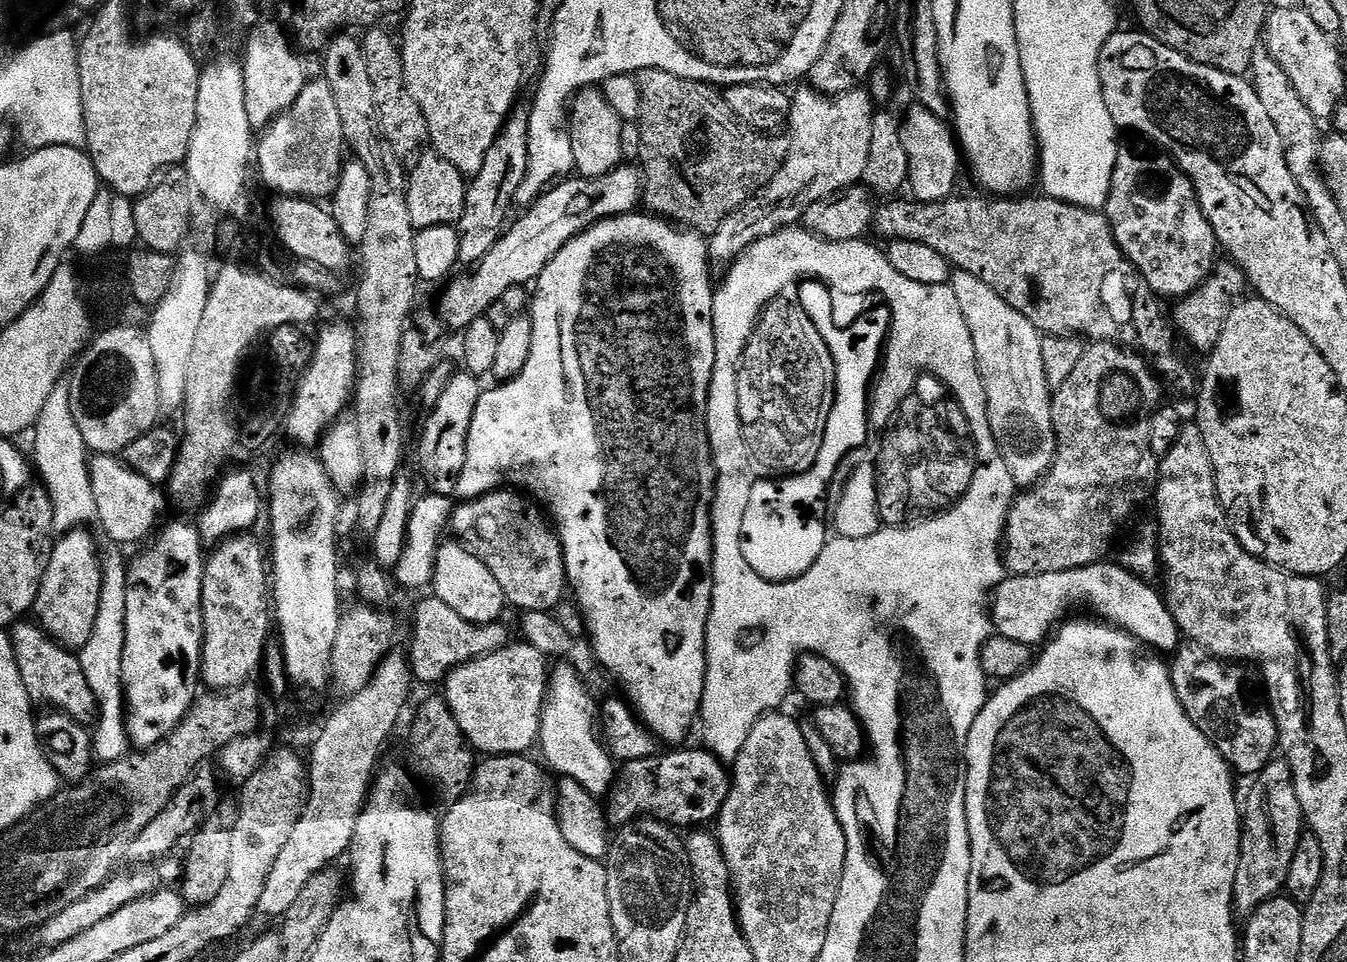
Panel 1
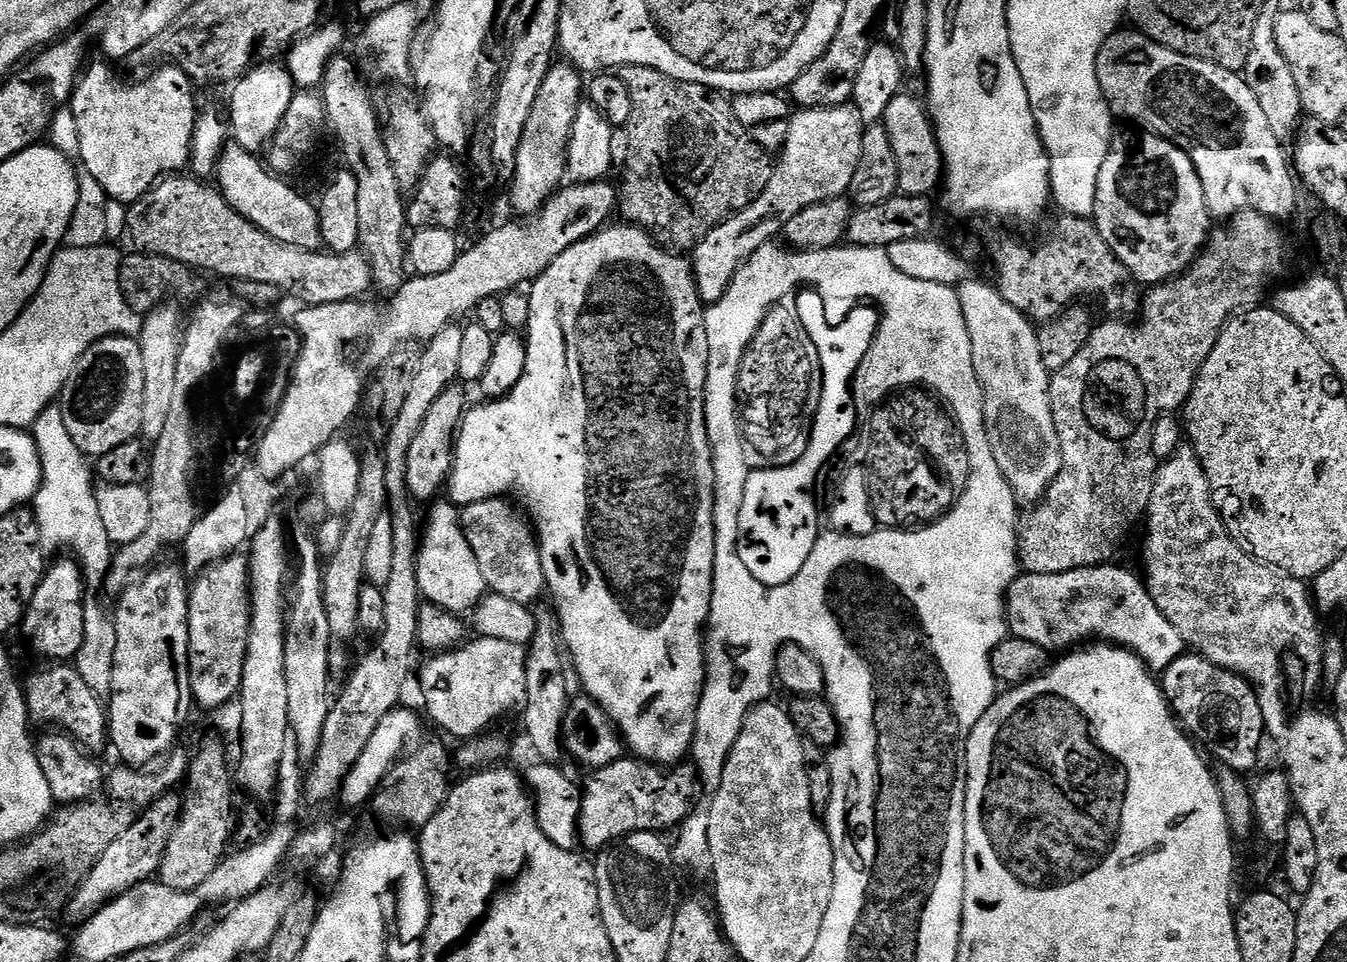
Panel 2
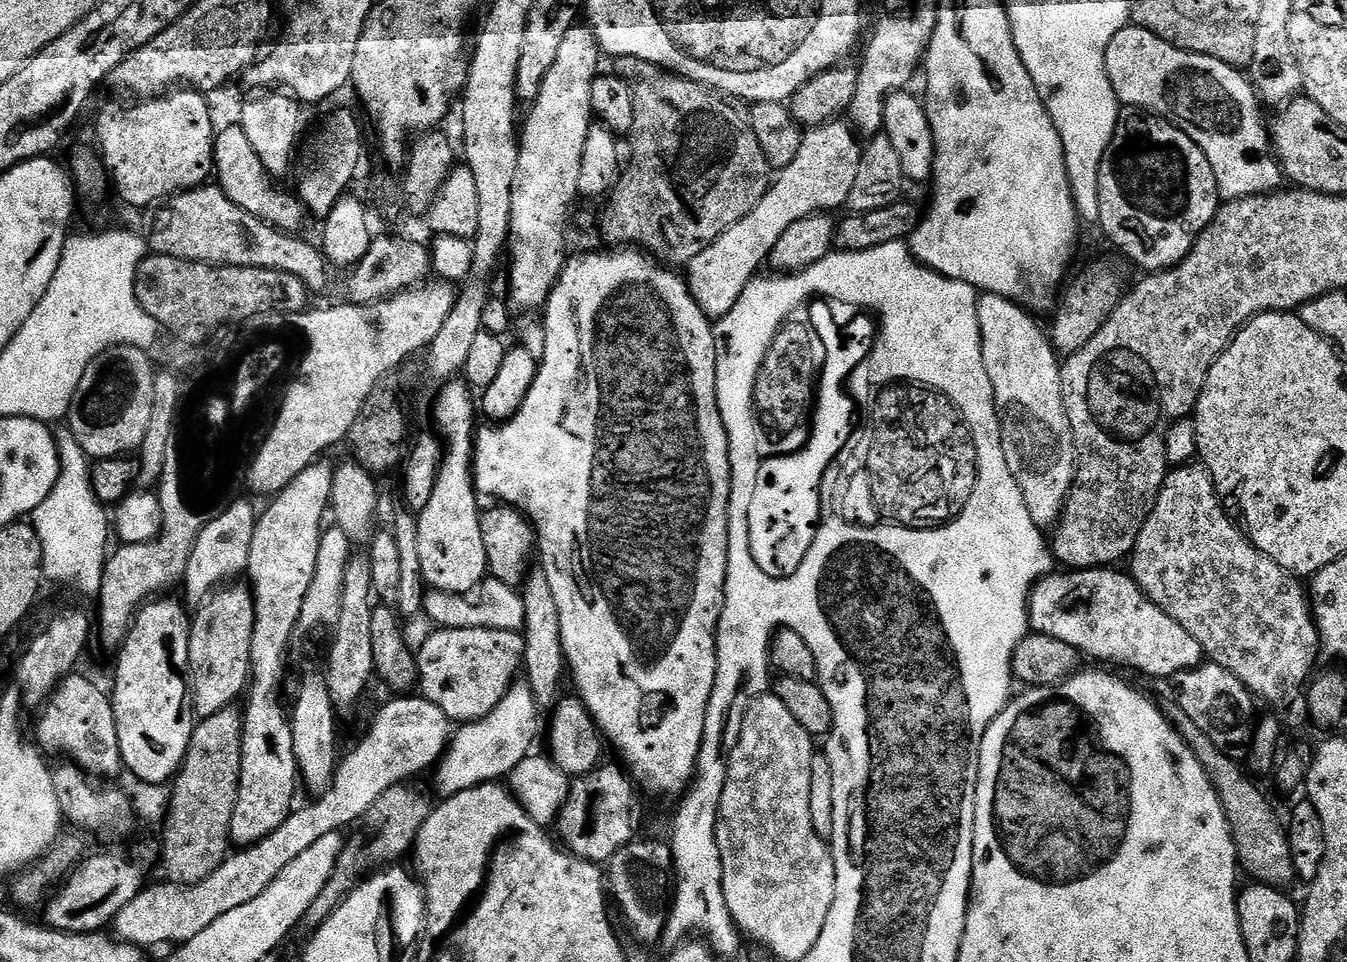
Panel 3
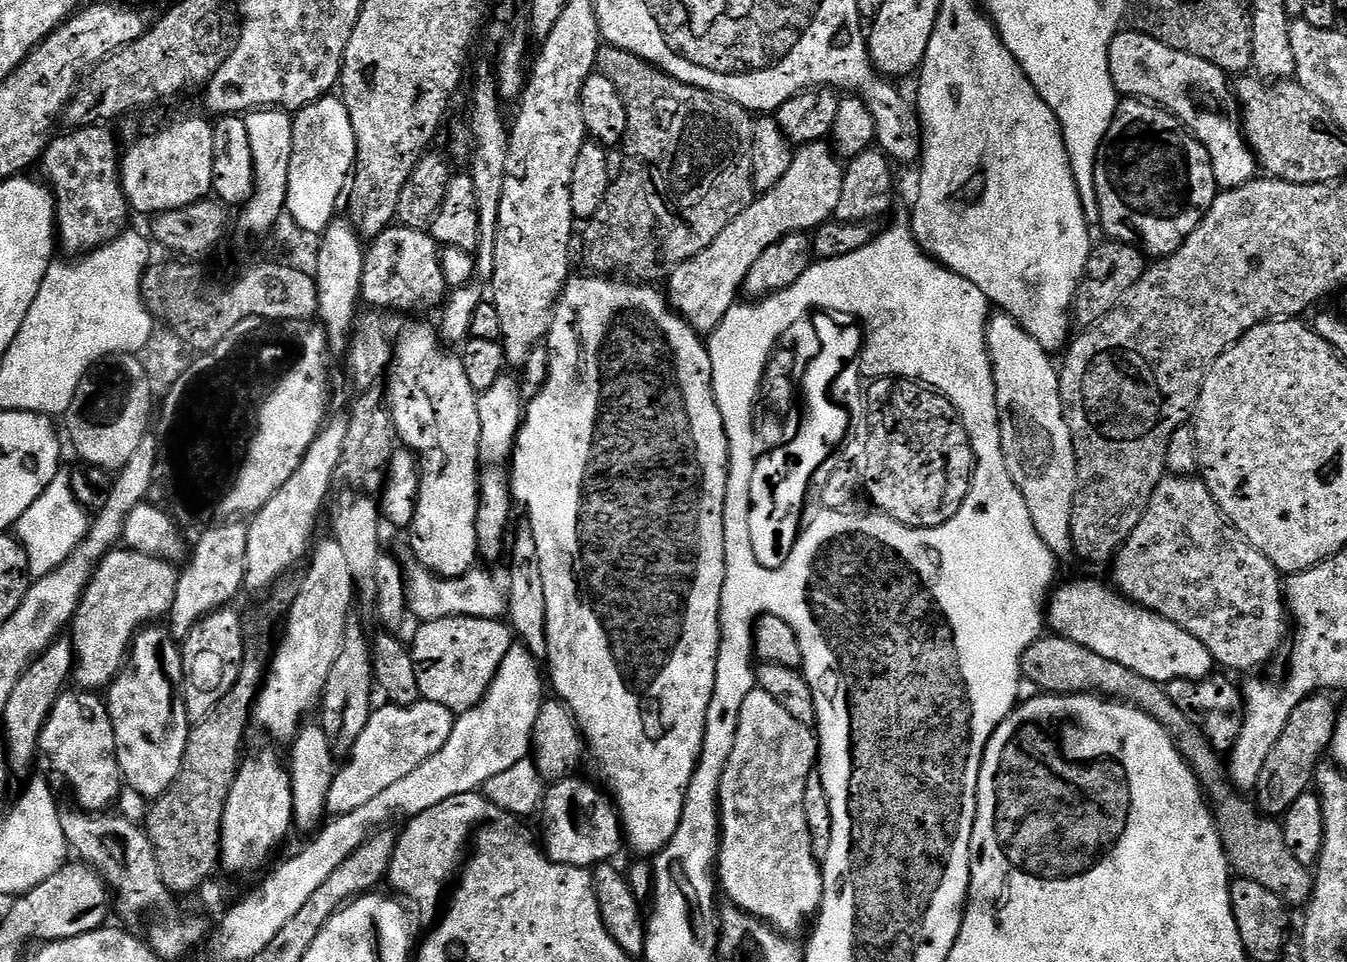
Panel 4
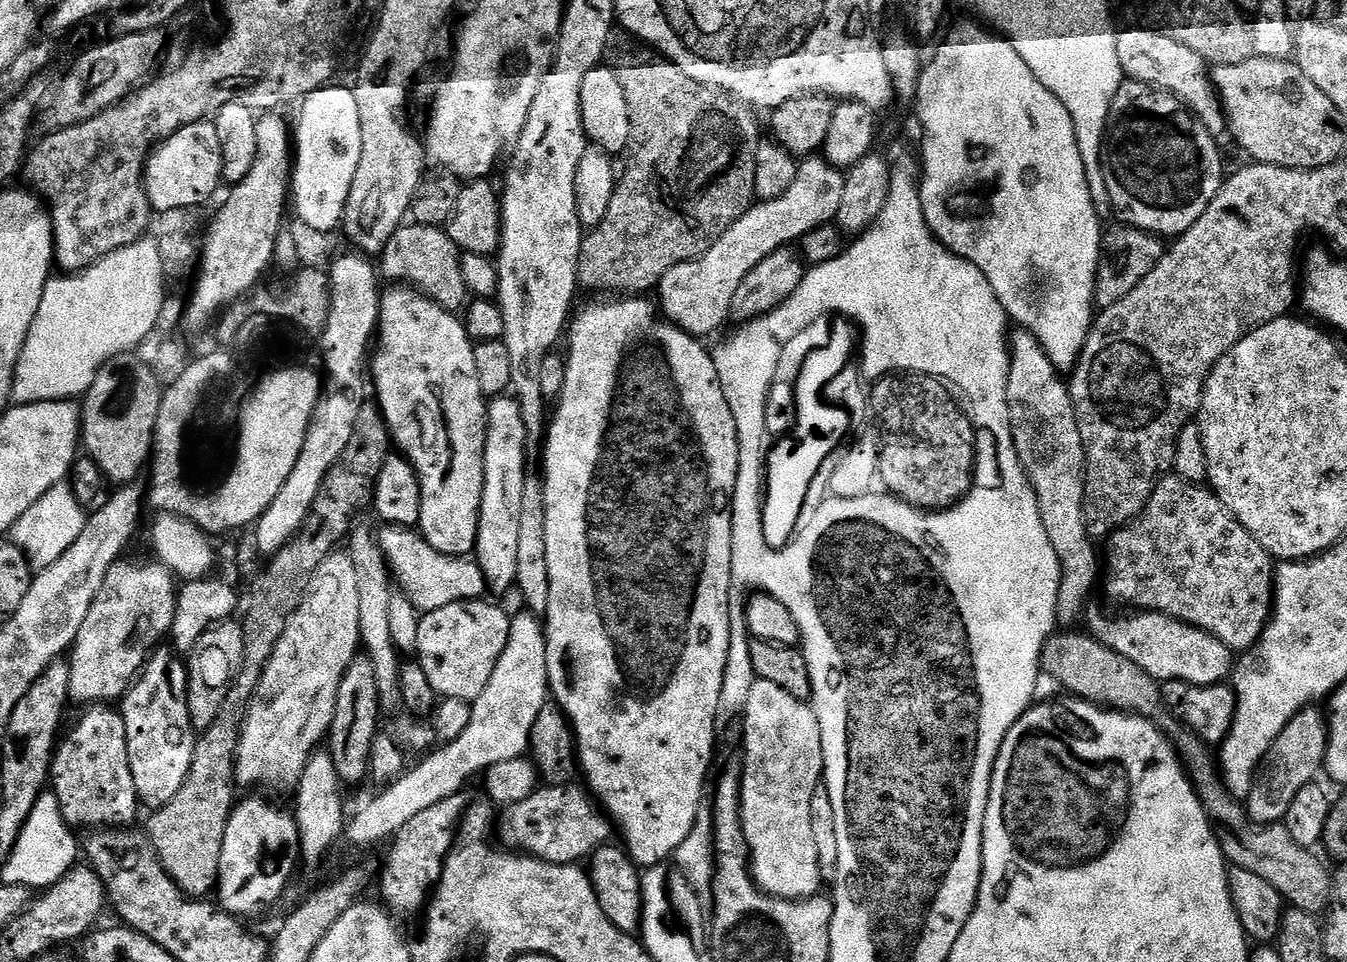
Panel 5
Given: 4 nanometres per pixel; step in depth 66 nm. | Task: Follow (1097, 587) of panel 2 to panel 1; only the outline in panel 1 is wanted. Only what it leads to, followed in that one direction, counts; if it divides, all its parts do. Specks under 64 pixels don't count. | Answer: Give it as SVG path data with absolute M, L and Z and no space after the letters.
M1108 563L1091 564L1085 568L1075 568L1065 572L1047 572L1046 574L1030 574L1029 576L1009 575L996 587L996 591L990 597L990 615L993 629L999 635L1010 638L1014 642L1022 642L1029 646L1040 646L1049 639L1050 633L1065 617L1075 613L1072 612L1075 608L1080 608L1085 604L1092 611L1089 613L1095 614L1099 619L1130 633L1135 640L1142 641L1157 653L1175 653L1182 643L1182 633L1179 626L1174 622L1163 595L1157 589L1155 592L1151 583L1139 580L1137 576L1130 574L1125 568L1121 568L1119 563Z

